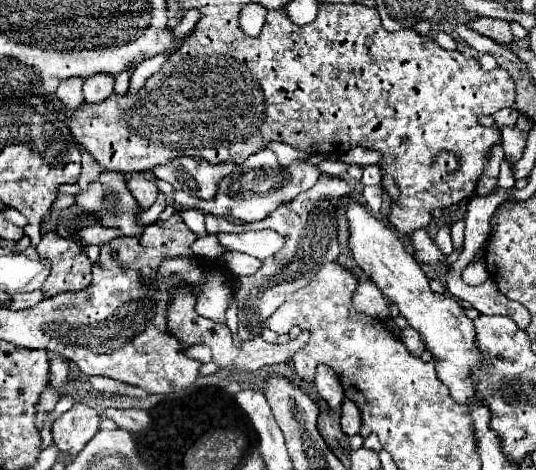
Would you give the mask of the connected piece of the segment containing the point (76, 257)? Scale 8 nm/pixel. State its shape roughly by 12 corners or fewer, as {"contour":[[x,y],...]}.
{"contour":[[47,232],[37,244],[51,260],[45,294],[83,290],[91,260],[81,244]]}

